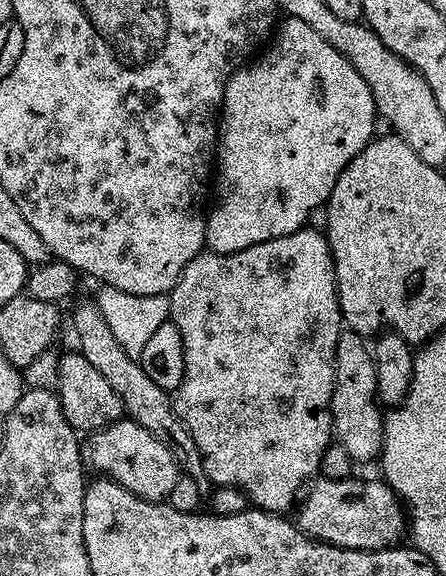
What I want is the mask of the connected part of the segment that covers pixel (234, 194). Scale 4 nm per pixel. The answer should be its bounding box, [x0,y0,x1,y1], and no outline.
[205,17,377,253]

